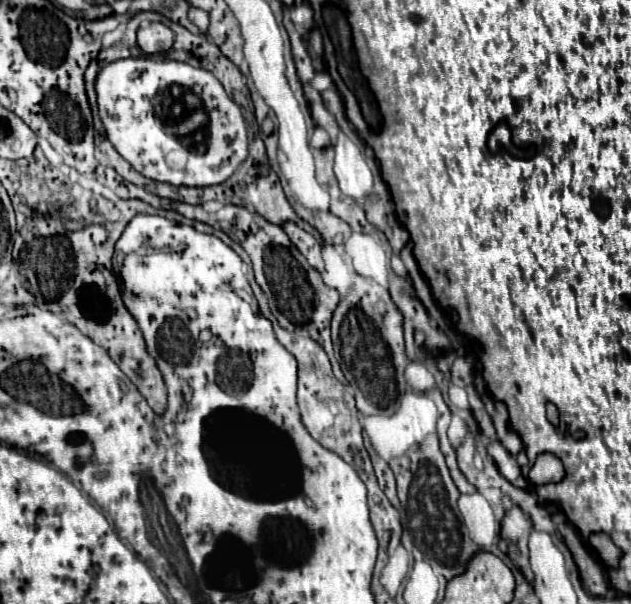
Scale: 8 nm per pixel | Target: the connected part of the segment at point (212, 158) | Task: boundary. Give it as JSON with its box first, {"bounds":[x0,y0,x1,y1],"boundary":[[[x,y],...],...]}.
{"bounds":[95,58,247,186],"boundary":[[[123,58],[123,60],[111,62],[109,66],[105,66],[105,68],[99,70],[99,74],[95,78],[95,92],[97,92],[99,116],[101,116],[101,122],[105,126],[105,132],[107,132],[109,142],[145,178],[151,178],[151,180],[157,180],[157,182],[167,182],[167,184],[173,184],[173,186],[213,186],[213,184],[225,182],[235,172],[235,168],[247,158],[247,124],[243,120],[241,108],[225,94],[221,82],[209,70],[195,68],[195,66],[189,66],[185,62],[177,62],[177,60]]]}

